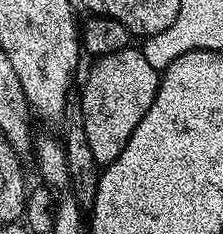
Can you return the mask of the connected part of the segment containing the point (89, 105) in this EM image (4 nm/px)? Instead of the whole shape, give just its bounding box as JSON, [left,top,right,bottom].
[80,47,160,167]

